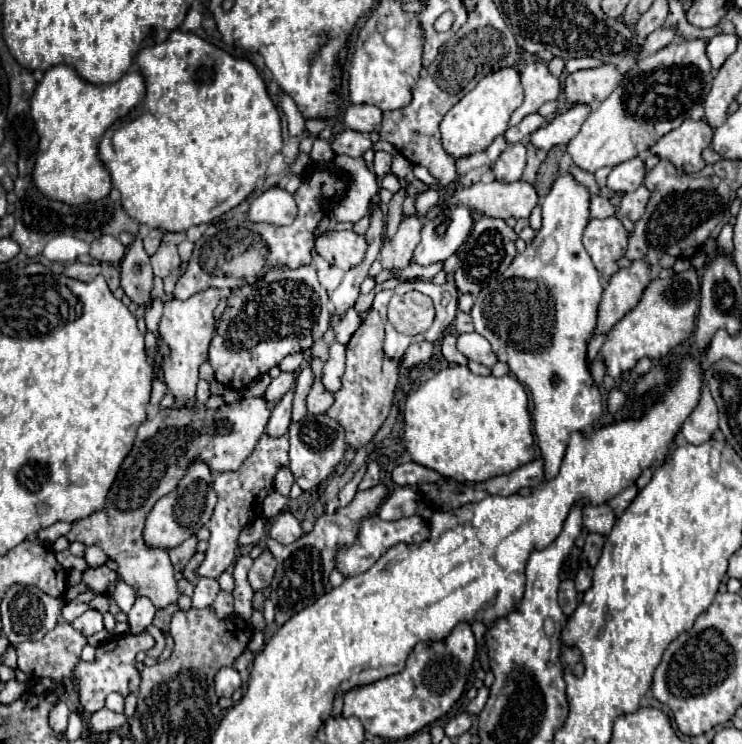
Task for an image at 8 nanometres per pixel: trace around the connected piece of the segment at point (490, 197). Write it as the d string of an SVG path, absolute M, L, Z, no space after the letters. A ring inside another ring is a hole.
M476 182L468 188L462 188L462 190L456 190L452 192L444 202L442 202L442 208L458 208L458 206L464 206L464 208L470 208L472 212L478 212L482 216L488 216L488 218L502 218L502 220L518 220L518 218L528 218L532 208L538 204L538 194L536 190L532 188L532 184L528 182L514 182L514 184L500 184L500 182L490 182L490 184L484 184L484 182Z

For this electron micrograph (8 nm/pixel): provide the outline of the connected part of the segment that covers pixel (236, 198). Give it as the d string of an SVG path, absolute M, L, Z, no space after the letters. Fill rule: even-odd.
M174 30L166 42L152 46L152 48L144 48L142 52L138 52L138 56L134 58L134 64L138 66L138 72L142 74L144 82L146 82L146 94L140 106L136 106L128 116L120 118L116 124L112 124L98 146L98 156L100 162L104 164L104 168L110 172L112 178L112 186L122 194L122 208L126 208L126 214L134 220L138 220L144 226L150 228L160 228L166 232L186 232L190 226L198 226L198 224L210 224L214 218L218 218L220 214L232 210L234 206L238 206L254 188L256 182L260 180L260 176L266 174L266 166L270 162L270 158L274 154L280 152L282 148L282 134L280 134L280 116L278 110L274 106L274 102L270 100L264 80L260 78L260 74L256 72L256 68L244 60L244 58L234 58L228 52L212 46L210 42L198 38L192 32L182 32L182 30Z

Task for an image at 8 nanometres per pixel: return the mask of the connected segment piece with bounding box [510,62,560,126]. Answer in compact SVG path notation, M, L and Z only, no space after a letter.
M534 62L522 68L520 82L524 88L524 102L510 118L510 126L518 124L524 116L538 112L538 108L548 102L556 100L560 94L560 80L554 78L544 62Z

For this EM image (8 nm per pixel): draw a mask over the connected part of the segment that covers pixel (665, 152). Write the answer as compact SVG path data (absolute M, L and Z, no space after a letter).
M684 120L680 128L662 136L648 152L658 154L658 158L666 158L674 164L674 168L682 168L686 174L700 172L704 168L702 150L712 142L712 128L704 120Z

